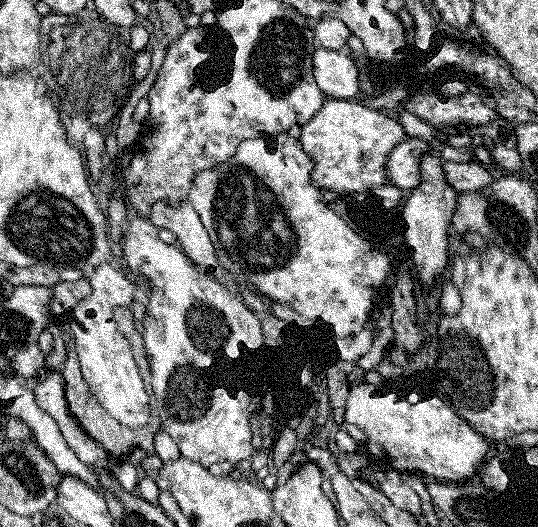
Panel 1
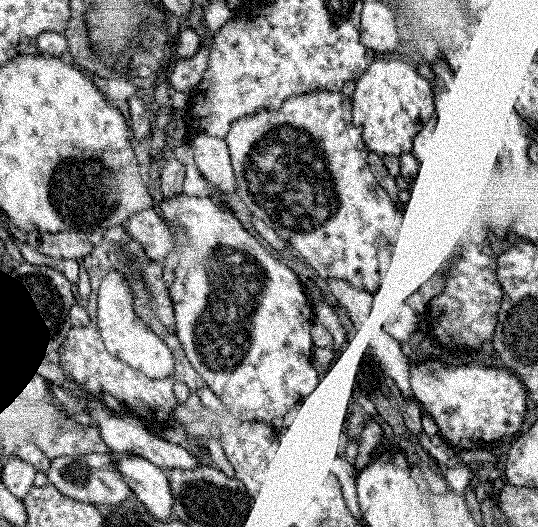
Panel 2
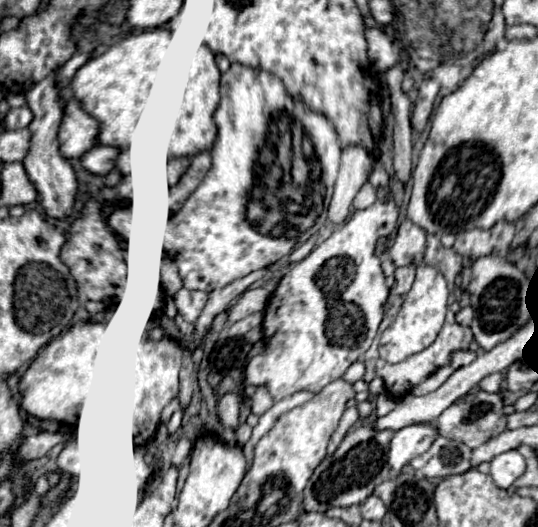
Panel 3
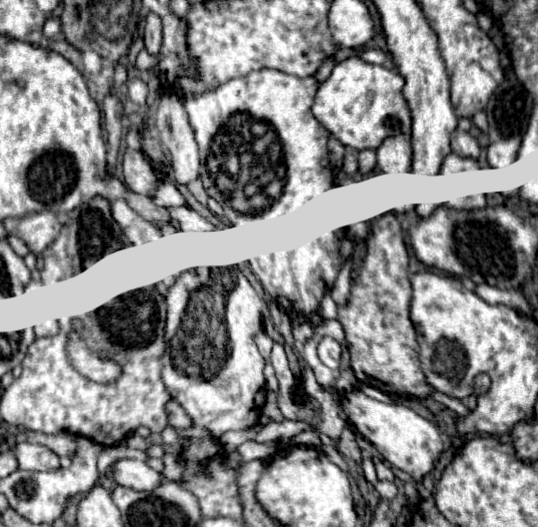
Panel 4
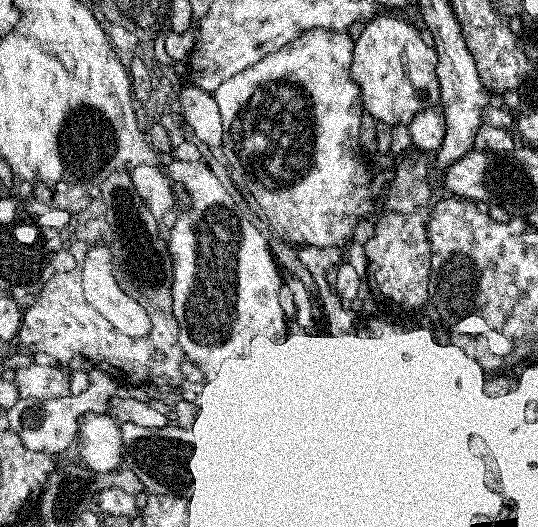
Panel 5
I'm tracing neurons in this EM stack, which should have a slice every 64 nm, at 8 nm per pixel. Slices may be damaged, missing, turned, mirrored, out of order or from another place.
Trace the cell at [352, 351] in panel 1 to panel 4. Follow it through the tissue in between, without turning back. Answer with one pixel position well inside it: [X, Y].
[328, 352]

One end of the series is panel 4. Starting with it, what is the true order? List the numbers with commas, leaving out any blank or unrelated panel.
4, 5, 2, 3, 1

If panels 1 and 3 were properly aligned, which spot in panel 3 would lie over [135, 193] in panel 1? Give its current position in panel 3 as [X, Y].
[385, 147]

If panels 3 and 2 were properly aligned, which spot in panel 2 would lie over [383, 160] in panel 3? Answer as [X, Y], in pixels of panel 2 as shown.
[177, 154]

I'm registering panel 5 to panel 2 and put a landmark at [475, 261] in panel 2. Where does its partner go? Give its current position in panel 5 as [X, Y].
[407, 216]

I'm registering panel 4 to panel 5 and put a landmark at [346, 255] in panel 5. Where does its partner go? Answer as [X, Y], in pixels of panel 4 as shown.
[327, 326]

